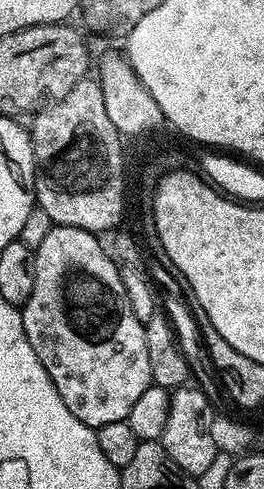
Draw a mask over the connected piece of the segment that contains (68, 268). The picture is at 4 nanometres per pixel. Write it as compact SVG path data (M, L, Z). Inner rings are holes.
M52 225L48 235L45 236L45 241L41 241L41 245L34 248L33 293L29 293L29 301L25 301L21 308L25 337L29 337L29 345L33 345L33 353L37 353L37 361L41 361L41 365L45 365L57 393L61 393L61 401L65 401L69 413L73 413L73 417L77 417L77 421L96 429L101 425L113 425L113 421L126 420L129 409L133 409L133 404L141 398L141 393L145 393L145 389L149 389L153 385L149 373L149 352L145 345L145 324L137 317L137 313L133 313L133 305L129 305L120 264L115 264L107 256L107 251L99 244L99 239L100 236L94 231Z

